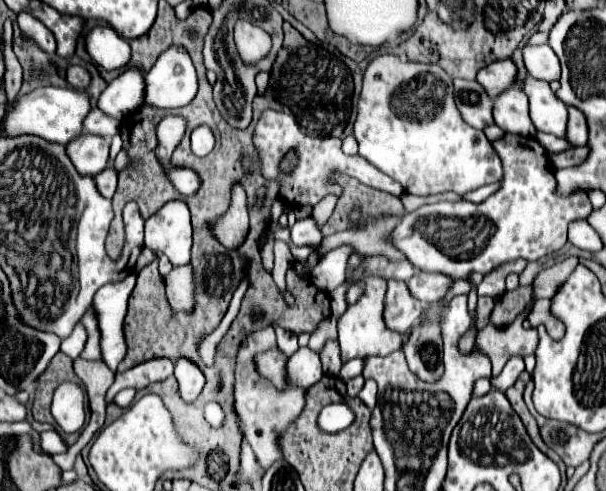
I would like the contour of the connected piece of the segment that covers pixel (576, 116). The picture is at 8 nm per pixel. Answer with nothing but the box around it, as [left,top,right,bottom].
[565,108,587,146]

